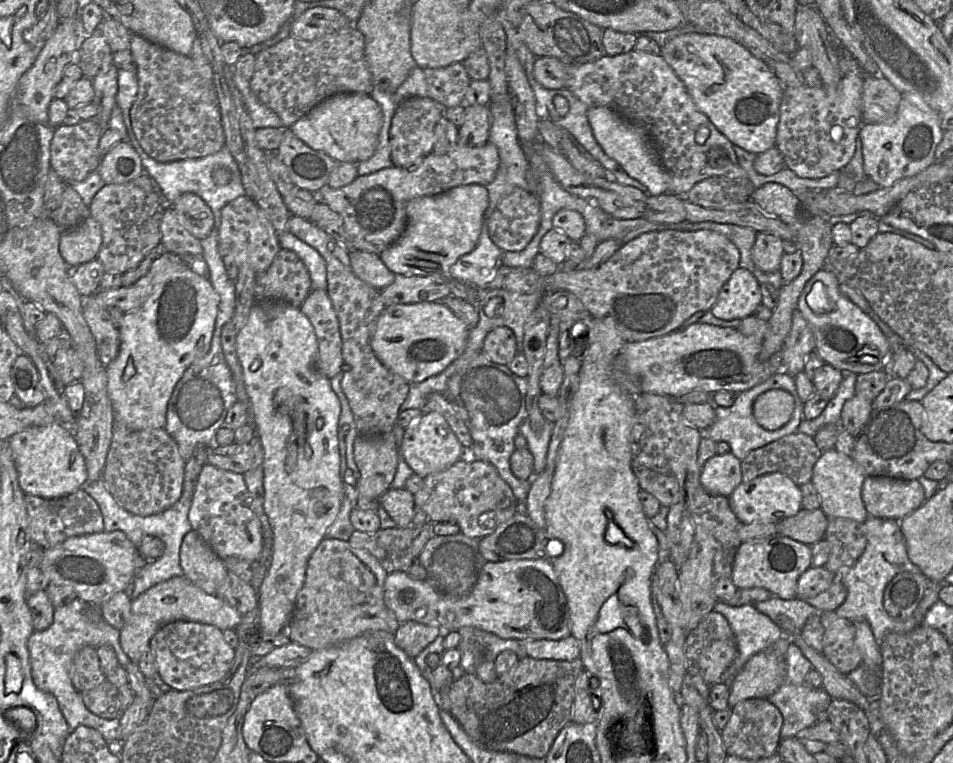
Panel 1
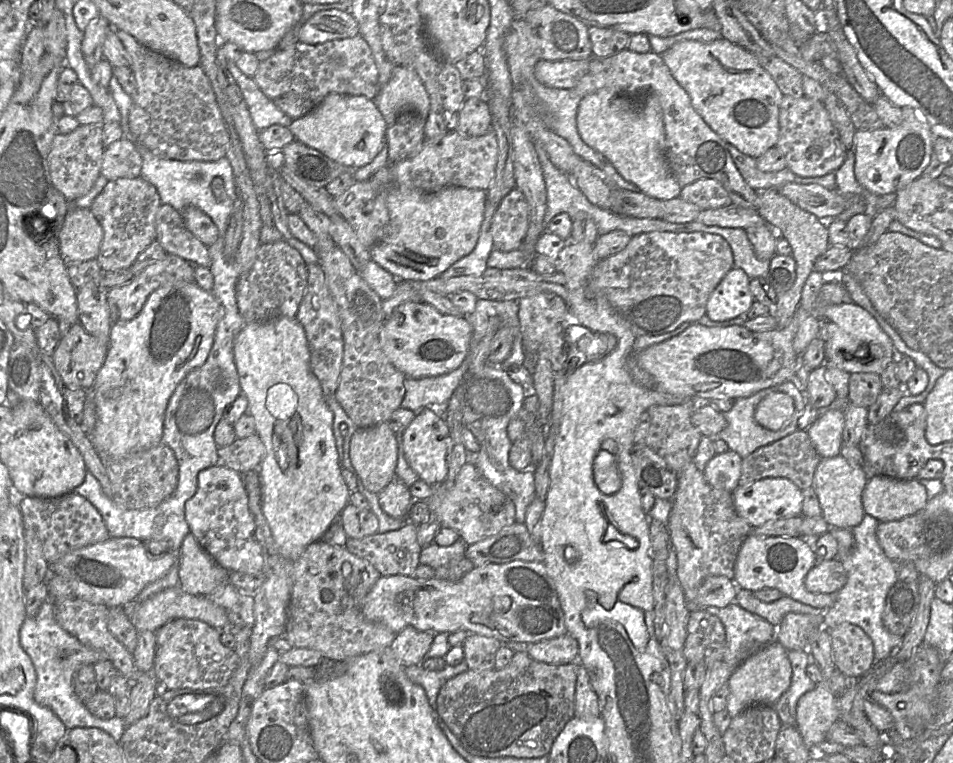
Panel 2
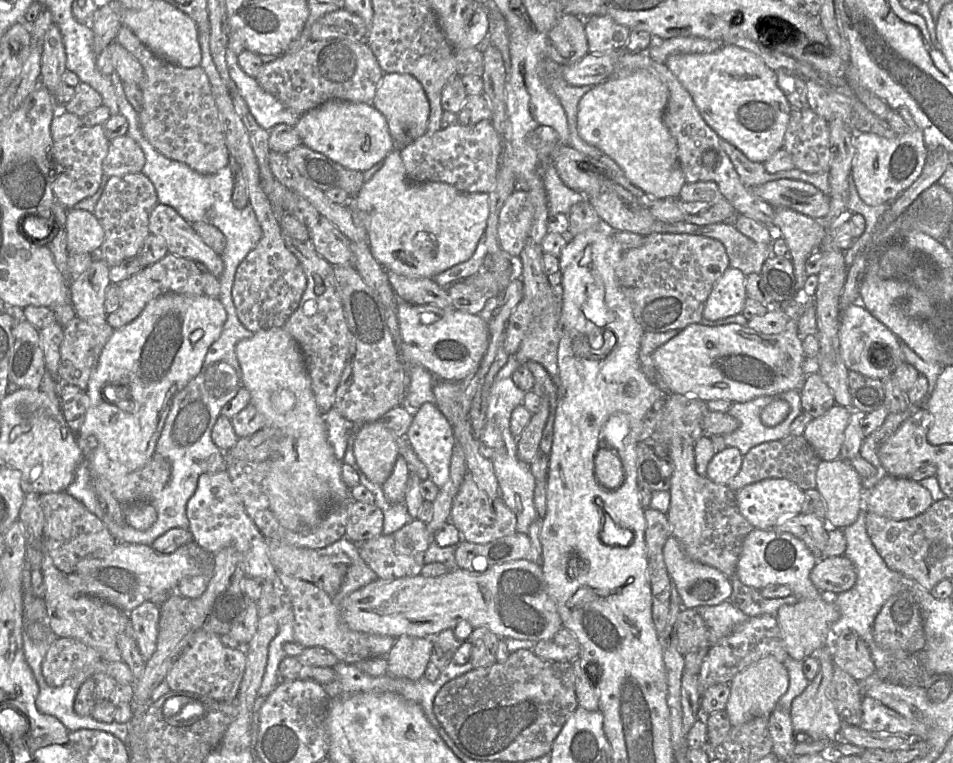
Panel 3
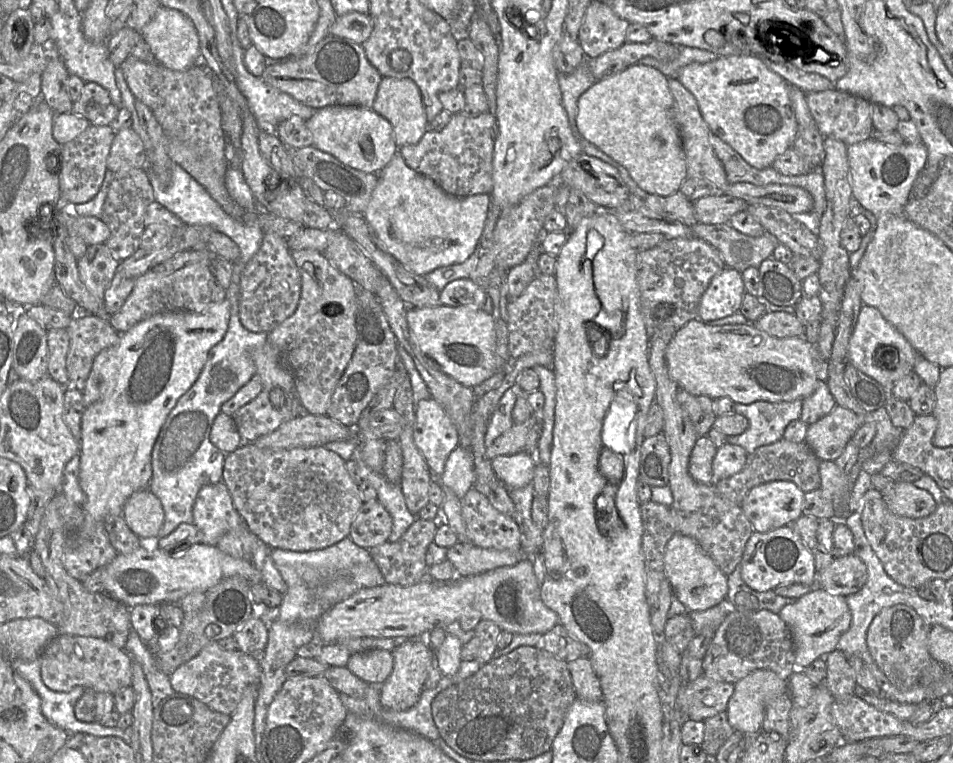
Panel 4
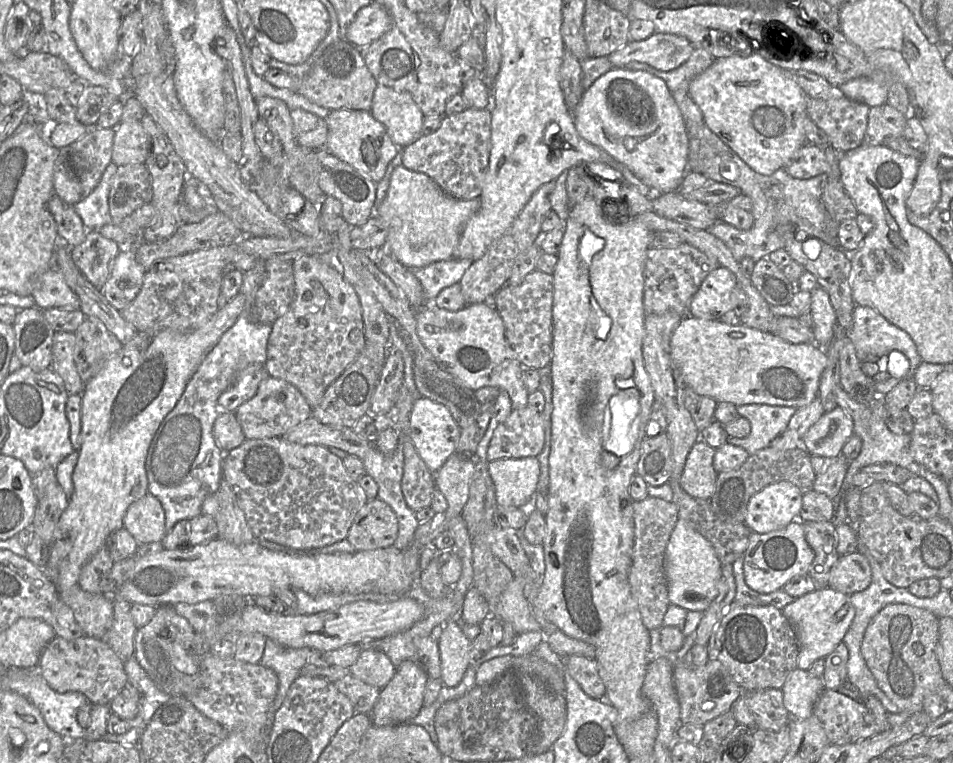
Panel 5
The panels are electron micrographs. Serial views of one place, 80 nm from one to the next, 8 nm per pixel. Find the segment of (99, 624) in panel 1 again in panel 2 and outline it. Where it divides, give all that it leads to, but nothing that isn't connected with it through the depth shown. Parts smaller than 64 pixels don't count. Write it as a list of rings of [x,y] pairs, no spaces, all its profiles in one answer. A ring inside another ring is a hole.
[[[52,601],[45,602],[36,616],[25,618],[20,629],[20,643],[29,655],[36,671],[34,700],[39,705],[51,709],[68,730],[77,727],[99,728],[119,742],[127,728],[124,720],[117,716],[110,720],[95,717],[80,701],[73,686],[75,673],[82,666],[95,665],[96,662],[107,659],[105,653],[87,647],[64,630],[55,619]]]

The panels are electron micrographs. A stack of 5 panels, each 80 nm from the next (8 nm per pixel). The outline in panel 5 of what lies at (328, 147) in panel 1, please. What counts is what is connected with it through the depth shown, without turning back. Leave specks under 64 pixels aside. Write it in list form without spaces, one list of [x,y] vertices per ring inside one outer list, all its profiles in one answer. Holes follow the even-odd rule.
[[[354,109],[330,110],[325,121],[328,126],[325,148],[377,184],[383,178],[388,164],[397,154],[396,145],[385,126],[376,120],[370,111]]]

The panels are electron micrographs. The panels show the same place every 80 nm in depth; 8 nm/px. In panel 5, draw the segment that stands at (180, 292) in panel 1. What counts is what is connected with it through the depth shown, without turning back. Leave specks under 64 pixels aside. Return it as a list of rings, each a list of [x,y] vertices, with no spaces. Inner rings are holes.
[[[239,292],[239,294],[231,301],[229,301],[223,308],[219,308],[218,312],[208,323],[193,331],[181,332],[173,329],[165,329],[156,334],[142,334],[137,332],[134,338],[123,344],[121,350],[116,355],[109,358],[98,371],[98,373],[85,383],[84,390],[81,394],[81,431],[79,435],[79,456],[72,474],[74,487],[73,494],[69,497],[68,505],[59,519],[57,530],[55,532],[55,539],[51,546],[48,548],[45,558],[44,572],[49,578],[54,577],[54,582],[57,585],[58,590],[66,590],[78,584],[79,576],[83,566],[95,553],[97,553],[102,547],[106,546],[108,537],[114,531],[124,527],[123,520],[128,507],[133,502],[139,500],[148,493],[148,478],[145,464],[149,446],[153,440],[153,437],[155,436],[164,418],[176,406],[176,403],[183,394],[188,382],[198,370],[205,355],[217,344],[221,336],[235,324],[244,309],[245,300],[246,299],[244,294]]]

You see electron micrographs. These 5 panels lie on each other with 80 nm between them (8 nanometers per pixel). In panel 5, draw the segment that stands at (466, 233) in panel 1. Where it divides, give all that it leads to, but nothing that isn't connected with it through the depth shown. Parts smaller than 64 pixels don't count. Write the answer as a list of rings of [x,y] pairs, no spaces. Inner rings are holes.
[[[403,164],[399,165],[392,172],[387,194],[377,209],[377,216],[382,218],[388,226],[387,240],[381,248],[388,250],[408,269],[449,260],[453,258],[464,224],[479,210],[480,205],[480,198],[462,200],[451,197],[428,175],[409,170]]]

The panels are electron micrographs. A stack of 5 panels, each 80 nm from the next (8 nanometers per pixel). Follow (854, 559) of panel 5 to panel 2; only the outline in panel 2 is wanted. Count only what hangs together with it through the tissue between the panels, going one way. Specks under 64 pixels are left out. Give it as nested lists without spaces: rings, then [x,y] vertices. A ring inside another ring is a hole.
[[[837,559],[819,562],[806,574],[804,586],[816,594],[835,595],[847,581],[843,563]]]

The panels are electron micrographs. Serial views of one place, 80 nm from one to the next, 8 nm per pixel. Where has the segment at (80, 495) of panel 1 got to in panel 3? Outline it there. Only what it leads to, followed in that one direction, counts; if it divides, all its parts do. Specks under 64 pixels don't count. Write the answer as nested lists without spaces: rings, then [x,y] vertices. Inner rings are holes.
[[[65,491],[54,492],[40,494],[39,500],[44,514],[44,551],[50,555],[54,565],[64,574],[74,573],[77,564],[82,559],[88,556],[104,556],[115,548],[117,541],[111,535],[103,520],[91,513],[82,502],[73,496]]]

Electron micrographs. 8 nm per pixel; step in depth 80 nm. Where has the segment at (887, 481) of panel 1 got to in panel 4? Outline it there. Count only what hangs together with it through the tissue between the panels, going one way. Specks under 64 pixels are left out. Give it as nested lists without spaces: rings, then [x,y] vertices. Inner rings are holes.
[[[911,482],[895,483],[891,494],[883,498],[890,511],[907,518],[926,517],[937,507],[937,503],[928,491],[914,486]]]

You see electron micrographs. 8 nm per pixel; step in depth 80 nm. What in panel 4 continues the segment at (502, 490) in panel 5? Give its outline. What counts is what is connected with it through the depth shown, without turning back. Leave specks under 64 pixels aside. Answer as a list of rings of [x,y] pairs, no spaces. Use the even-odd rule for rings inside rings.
[[[525,451],[500,455],[491,459],[496,476],[507,489],[520,488],[532,482],[535,465],[538,462],[536,452],[529,453]]]

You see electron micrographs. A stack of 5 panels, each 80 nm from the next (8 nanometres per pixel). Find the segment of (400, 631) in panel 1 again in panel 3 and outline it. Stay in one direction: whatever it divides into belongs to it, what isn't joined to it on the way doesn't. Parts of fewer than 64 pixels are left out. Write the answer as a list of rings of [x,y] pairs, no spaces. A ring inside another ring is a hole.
[[[400,636],[395,640],[386,656],[387,674],[395,678],[419,680],[424,677],[425,669],[431,661],[432,652],[432,638]]]

